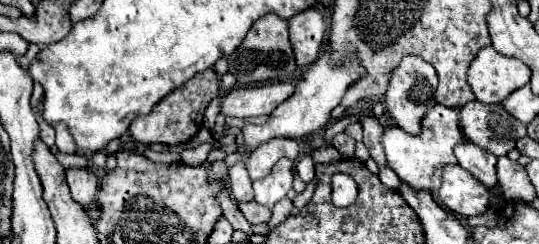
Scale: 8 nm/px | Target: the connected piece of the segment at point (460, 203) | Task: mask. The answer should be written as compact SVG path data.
M458 164L444 166L442 170L442 184L438 190L438 202L452 210L454 214L460 214L464 218L484 214L488 208L490 190L472 178L464 168Z

